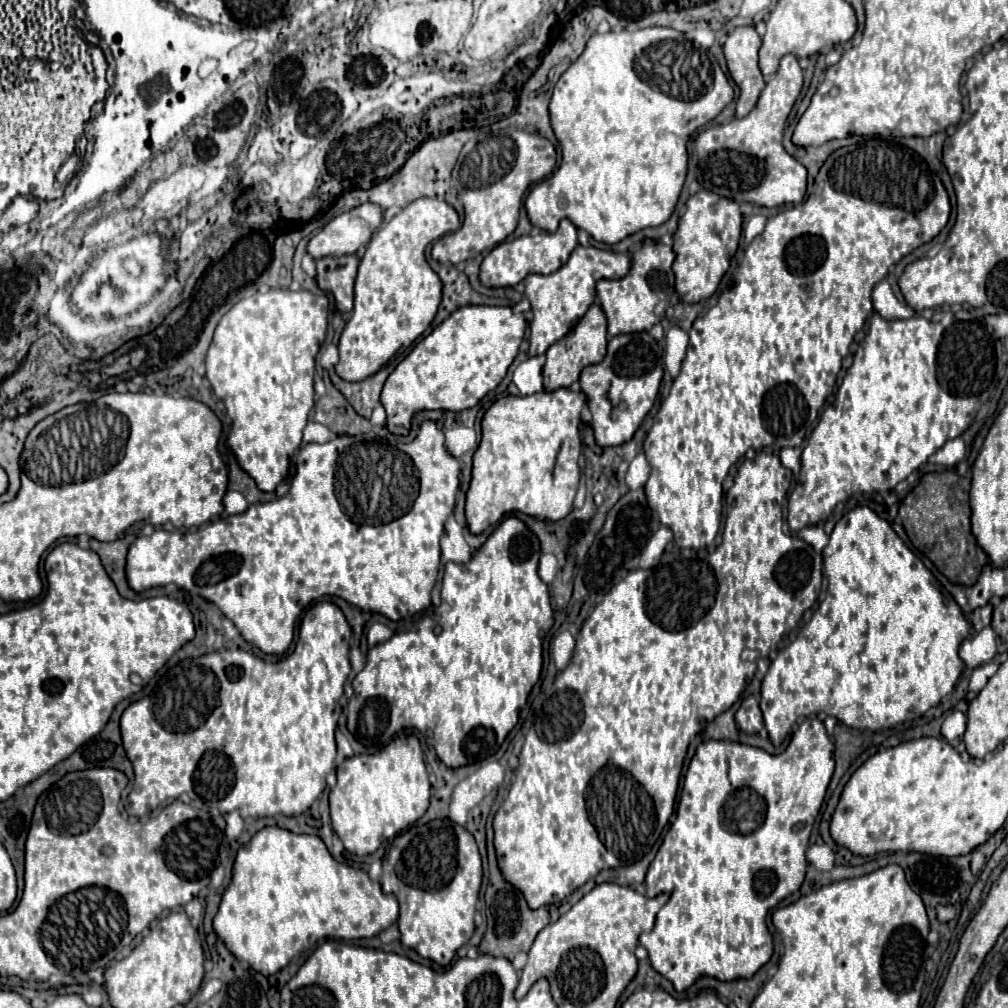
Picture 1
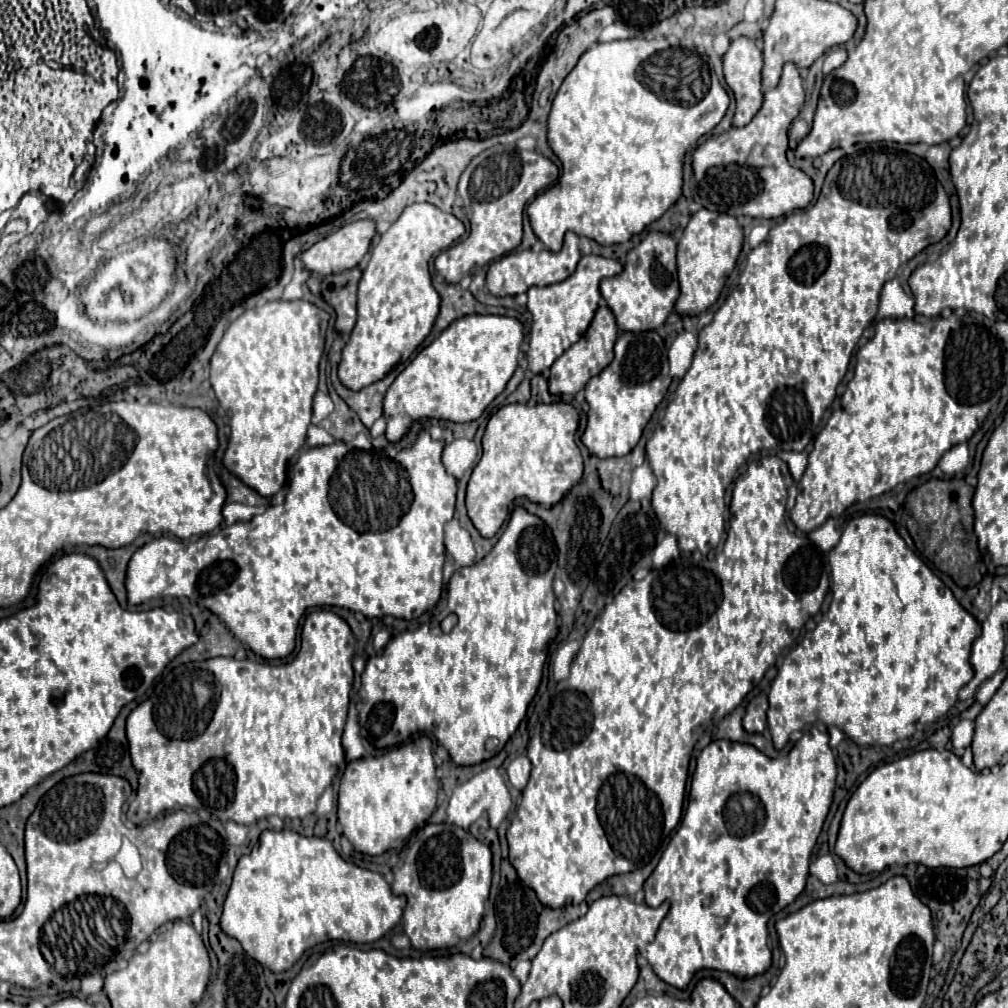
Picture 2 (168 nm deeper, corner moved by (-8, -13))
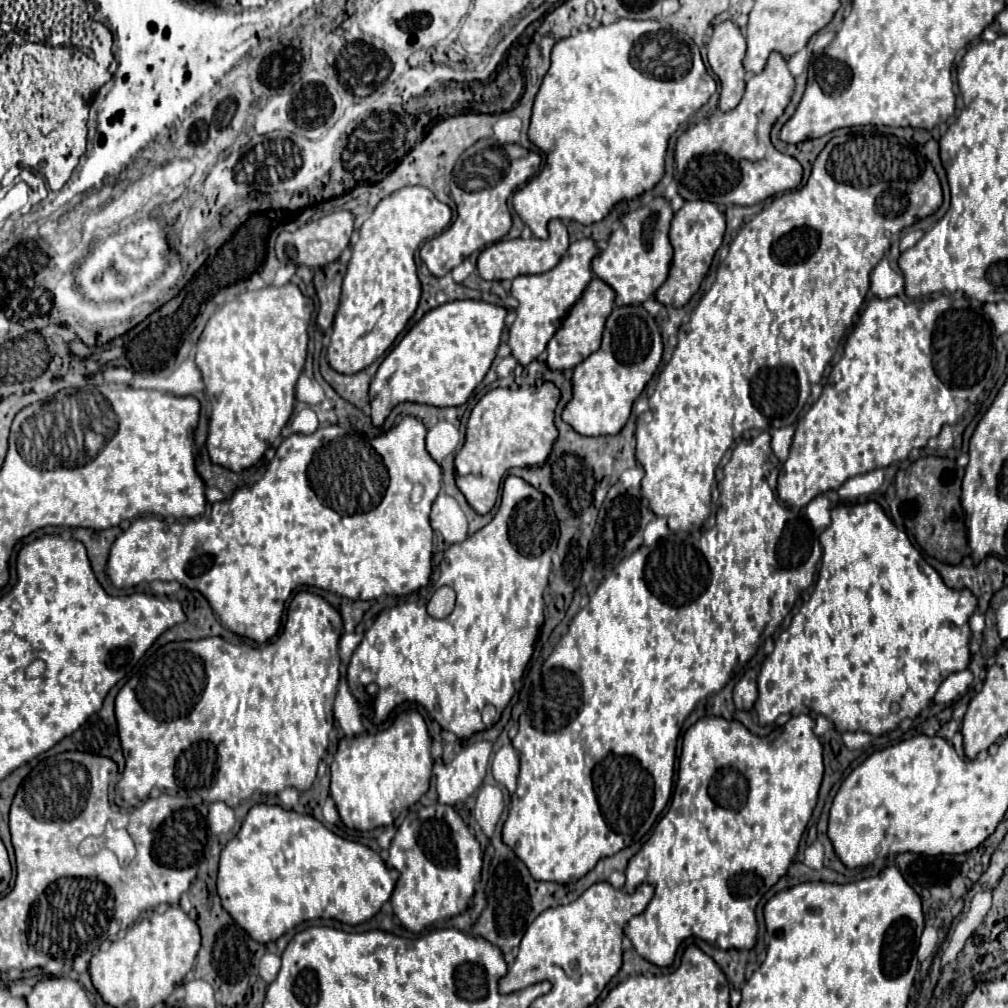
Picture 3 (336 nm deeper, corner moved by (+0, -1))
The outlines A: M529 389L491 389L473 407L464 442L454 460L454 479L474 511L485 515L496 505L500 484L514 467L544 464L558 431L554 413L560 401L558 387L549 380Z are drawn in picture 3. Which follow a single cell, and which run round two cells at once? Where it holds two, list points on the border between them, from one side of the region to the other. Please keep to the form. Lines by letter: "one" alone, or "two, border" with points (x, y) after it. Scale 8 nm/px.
A: one

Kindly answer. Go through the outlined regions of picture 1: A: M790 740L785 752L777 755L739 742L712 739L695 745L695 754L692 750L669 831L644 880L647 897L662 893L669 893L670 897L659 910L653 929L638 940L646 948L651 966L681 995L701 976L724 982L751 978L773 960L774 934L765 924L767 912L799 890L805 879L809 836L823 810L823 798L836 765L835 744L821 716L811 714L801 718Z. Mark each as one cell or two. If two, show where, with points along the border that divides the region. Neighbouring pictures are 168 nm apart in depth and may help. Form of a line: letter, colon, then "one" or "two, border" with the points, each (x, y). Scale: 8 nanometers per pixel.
A: one

